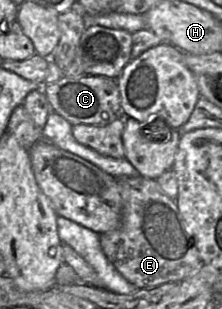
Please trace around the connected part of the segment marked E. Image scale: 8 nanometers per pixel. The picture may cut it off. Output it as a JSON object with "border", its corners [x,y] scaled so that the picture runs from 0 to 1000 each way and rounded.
{"border":[[[635,566],[527,576],[545,631],[545,712],[527,738],[450,757],[455,803],[532,880],[622,935],[811,913],[905,858],[892,806],[833,738],[784,644],[757,638],[698,579]]]}

